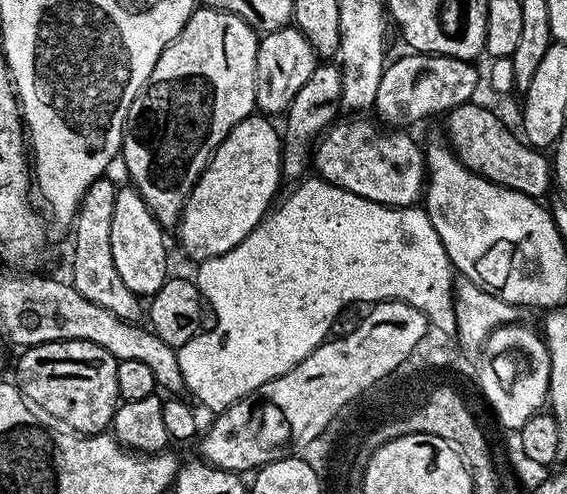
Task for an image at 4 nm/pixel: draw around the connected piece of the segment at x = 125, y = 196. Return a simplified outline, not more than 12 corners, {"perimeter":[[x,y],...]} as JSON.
{"perimeter":[[132,186],[111,216],[123,284],[152,297],[169,277],[163,227]]}

